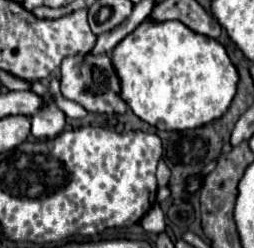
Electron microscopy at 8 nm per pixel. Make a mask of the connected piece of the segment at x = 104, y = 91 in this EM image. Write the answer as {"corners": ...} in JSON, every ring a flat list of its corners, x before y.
{"corners":[[75,55,67,57,61,65,61,93,65,99,83,105,89,113,103,115,123,115,127,105,119,99,119,81,115,69,111,67,109,55]]}

